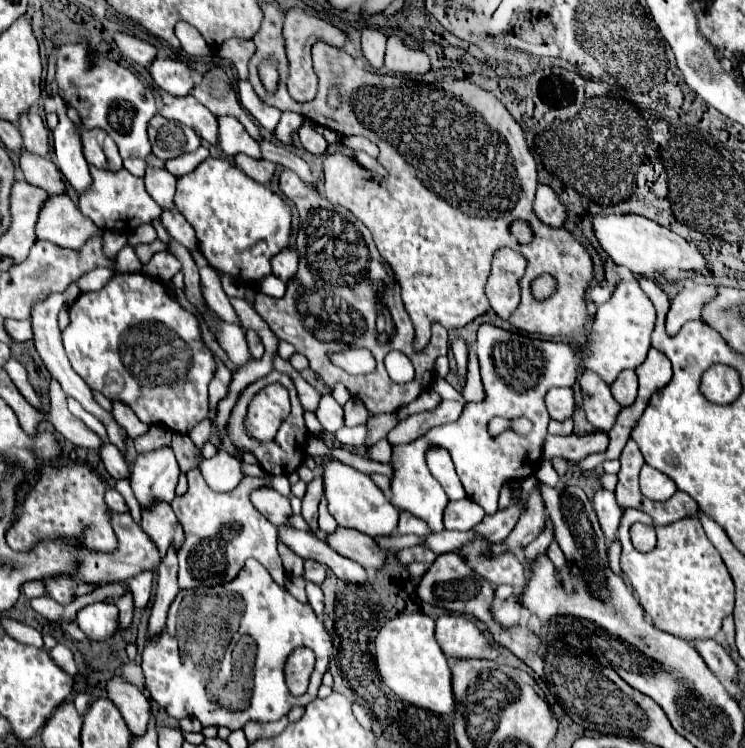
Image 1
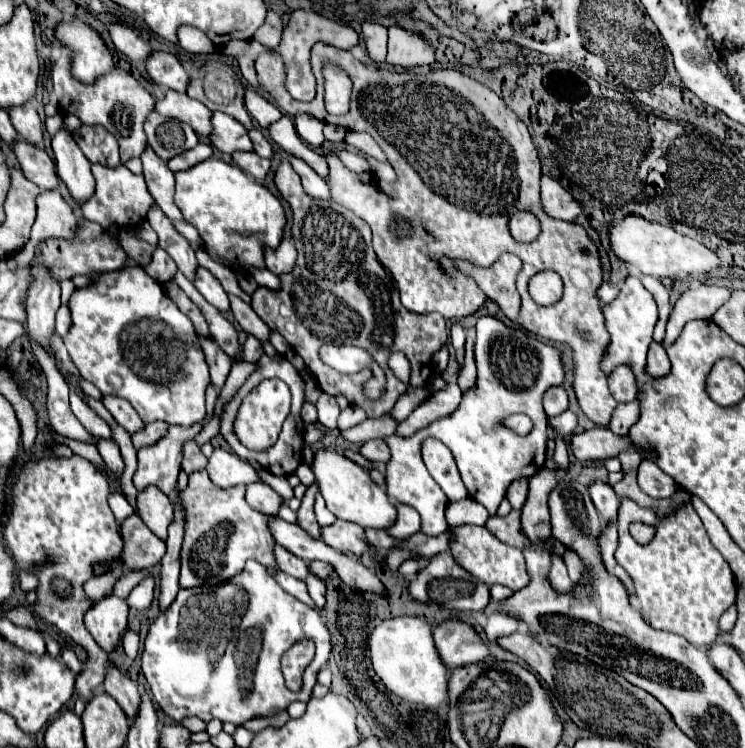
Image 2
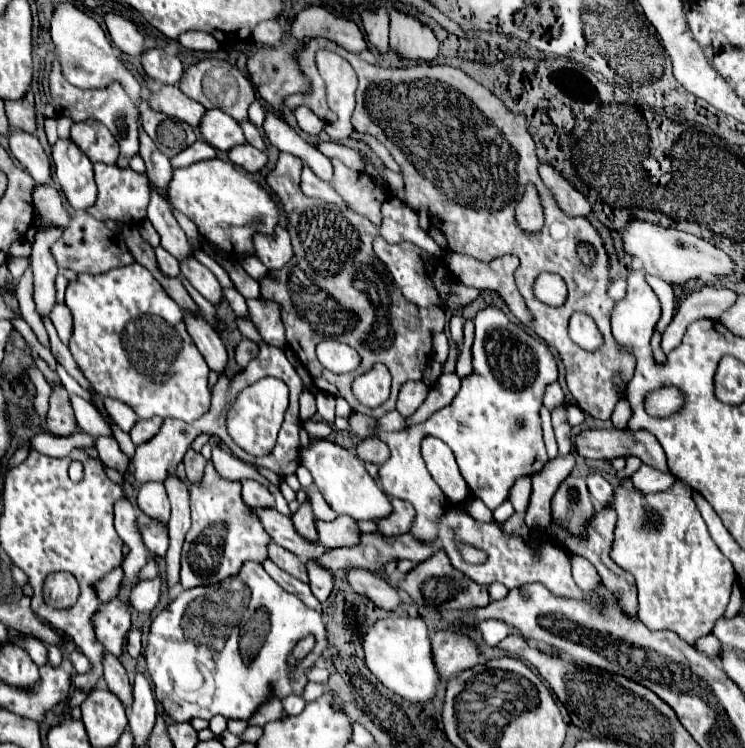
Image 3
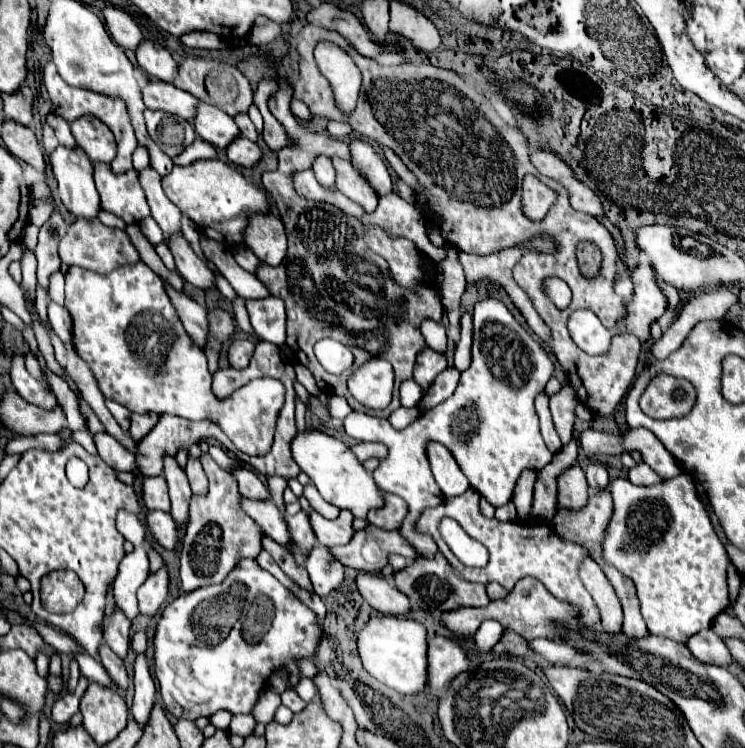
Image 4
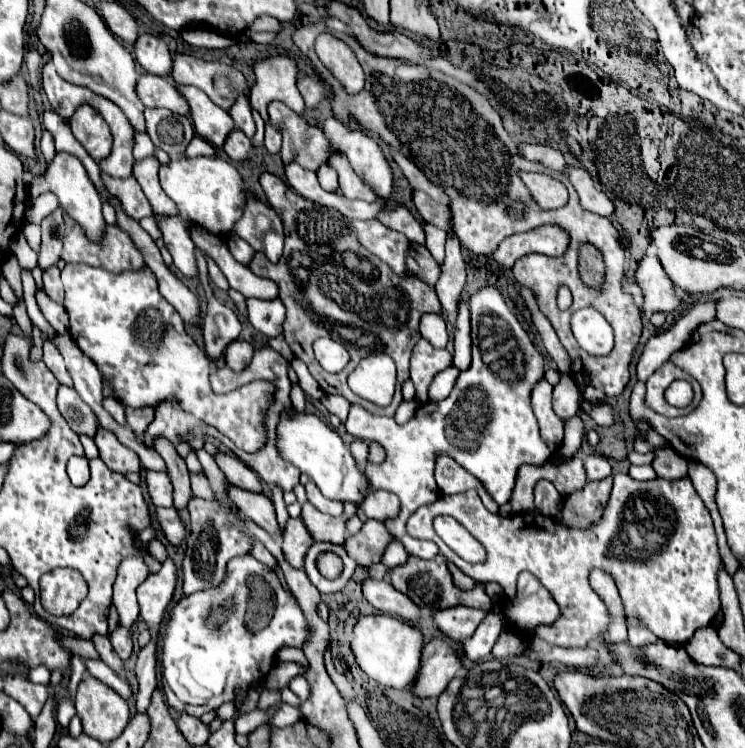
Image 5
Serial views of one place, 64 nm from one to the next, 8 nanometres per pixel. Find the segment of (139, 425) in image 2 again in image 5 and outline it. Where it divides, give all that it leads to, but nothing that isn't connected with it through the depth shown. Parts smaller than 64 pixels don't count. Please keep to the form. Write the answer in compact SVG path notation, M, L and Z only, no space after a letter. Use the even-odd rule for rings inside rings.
M106 398L104 400L104 408L112 414L112 418L116 422L126 422L126 416L124 416L124 406L120 402L116 402L114 398Z

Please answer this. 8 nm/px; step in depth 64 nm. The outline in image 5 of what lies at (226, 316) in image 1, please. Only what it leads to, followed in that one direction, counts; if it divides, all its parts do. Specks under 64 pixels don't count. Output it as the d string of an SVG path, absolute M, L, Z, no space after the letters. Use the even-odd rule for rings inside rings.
M156 216L156 222L164 234L164 244L174 258L174 266L186 278L198 278L198 266L196 266L196 258L194 258L196 246L186 230L186 222L176 216L170 216L170 218Z

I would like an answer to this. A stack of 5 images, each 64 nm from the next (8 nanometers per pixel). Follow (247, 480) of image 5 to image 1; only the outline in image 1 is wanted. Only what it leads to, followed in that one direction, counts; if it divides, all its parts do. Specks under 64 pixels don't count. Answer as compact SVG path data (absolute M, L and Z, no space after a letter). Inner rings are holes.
M260 488L260 490L252 492L250 500L252 500L254 508L262 516L266 516L272 524L276 524L276 526L288 524L288 518L292 516L292 510L290 510L290 500L286 496L278 494L272 488Z

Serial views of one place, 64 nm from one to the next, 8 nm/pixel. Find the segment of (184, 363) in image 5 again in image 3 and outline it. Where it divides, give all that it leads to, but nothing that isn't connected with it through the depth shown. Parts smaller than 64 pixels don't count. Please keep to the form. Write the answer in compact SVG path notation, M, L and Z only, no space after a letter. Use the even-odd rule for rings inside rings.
M134 262L110 270L108 274L78 274L78 280L70 282L66 290L66 306L74 316L74 330L68 348L100 396L122 400L142 420L160 416L194 422L210 410L208 366L184 326L182 310L144 266ZM262 378L254 386L248 386L240 392L230 409L226 425L236 444L252 456L264 456L274 448L278 430L284 420L284 410L288 408L288 388L280 378Z

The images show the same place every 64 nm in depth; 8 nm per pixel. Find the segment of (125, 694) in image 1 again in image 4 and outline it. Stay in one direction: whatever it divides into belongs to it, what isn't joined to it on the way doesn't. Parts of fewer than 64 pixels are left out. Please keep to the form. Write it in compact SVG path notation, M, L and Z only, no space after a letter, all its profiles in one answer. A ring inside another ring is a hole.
M106 644L100 646L100 662L104 664L108 676L112 678L112 682L116 684L116 688L120 690L128 690L128 674L126 674L126 668L124 668L124 662L122 658L118 658Z

